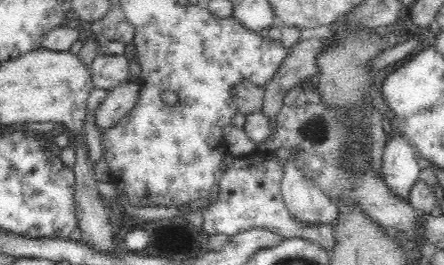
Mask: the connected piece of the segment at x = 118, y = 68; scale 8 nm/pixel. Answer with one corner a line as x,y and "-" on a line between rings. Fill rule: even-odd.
124,54
97,55
90,70
98,89
109,90
130,79
129,61

